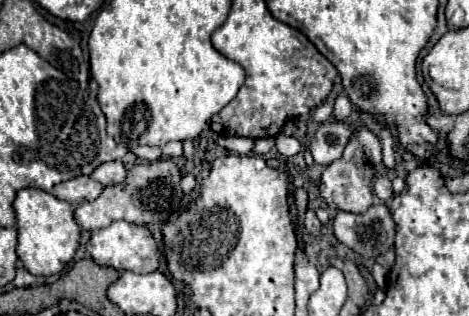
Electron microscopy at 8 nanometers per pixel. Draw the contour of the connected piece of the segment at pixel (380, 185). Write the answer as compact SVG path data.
M380 175L374 179L374 193L380 201L390 201L394 191L392 191L392 185L390 185L390 179L386 175Z

